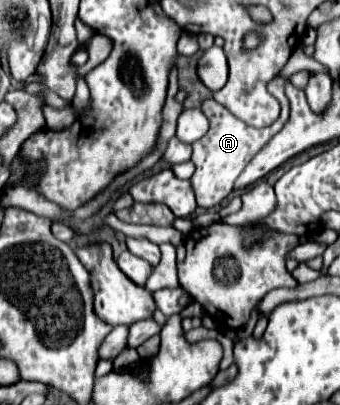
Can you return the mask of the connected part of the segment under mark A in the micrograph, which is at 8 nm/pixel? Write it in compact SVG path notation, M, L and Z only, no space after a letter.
M277 77L277 79L269 81L269 85L267 85L267 91L281 103L281 115L273 125L263 127L263 129L255 129L255 127L243 123L229 109L219 105L215 99L205 99L203 101L201 111L209 117L211 127L209 127L205 137L201 137L199 141L193 143L191 161L195 165L195 173L189 179L199 207L219 205L233 191L233 183L235 183L237 175L241 173L241 169L245 169L245 165L249 163L253 153L257 153L257 149L261 149L261 145L265 145L265 141L269 141L269 137L273 137L273 133L281 131L281 127L289 119L289 101L285 97L285 83L287 83L287 79Z

